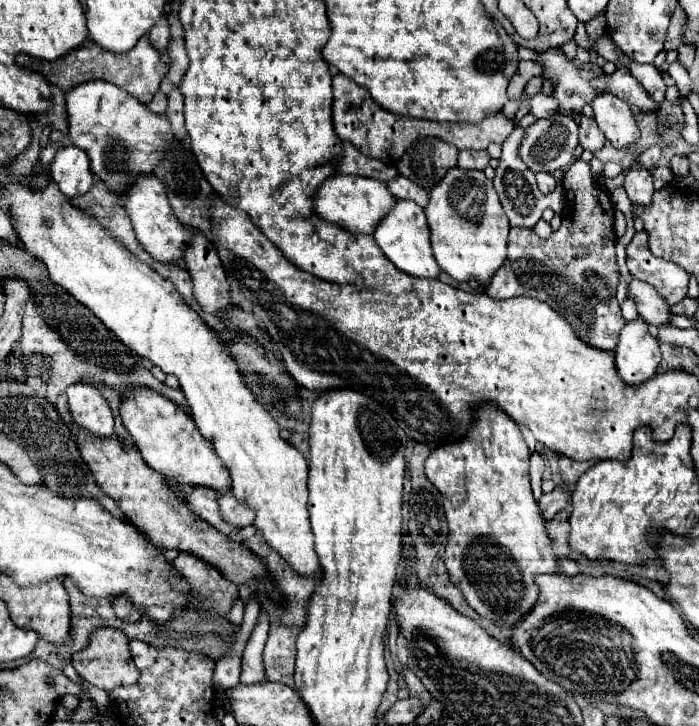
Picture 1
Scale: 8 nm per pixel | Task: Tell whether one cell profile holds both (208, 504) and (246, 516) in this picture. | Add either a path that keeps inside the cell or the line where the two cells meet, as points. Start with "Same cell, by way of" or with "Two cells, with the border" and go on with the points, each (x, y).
Two cells, with the border (222, 495), (218, 501), (221, 516), (225, 519), (225, 522), (231, 523), (233, 526), (241, 528)

